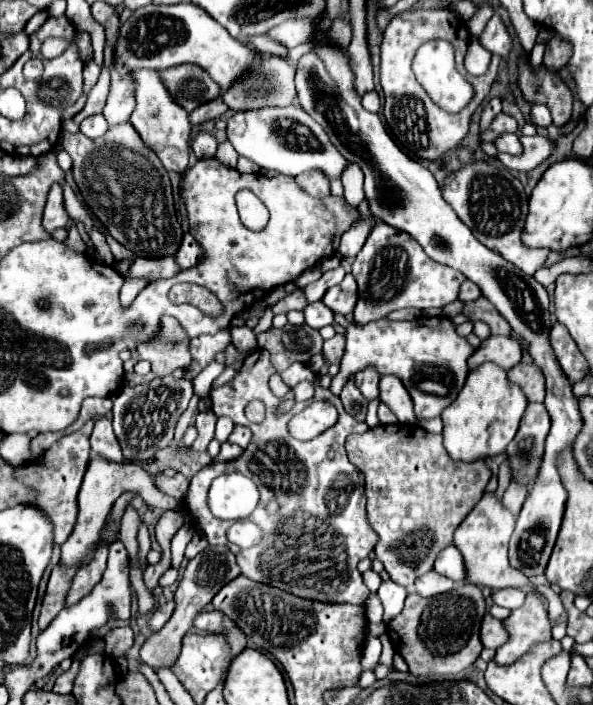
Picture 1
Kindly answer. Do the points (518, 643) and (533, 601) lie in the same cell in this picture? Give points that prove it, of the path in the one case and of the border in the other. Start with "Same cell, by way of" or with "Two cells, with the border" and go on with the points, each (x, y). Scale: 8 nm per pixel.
Same cell, by way of (521, 620)

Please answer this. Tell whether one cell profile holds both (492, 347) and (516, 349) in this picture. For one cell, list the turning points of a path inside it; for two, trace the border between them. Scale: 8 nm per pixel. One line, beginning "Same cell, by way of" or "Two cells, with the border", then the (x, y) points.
Same cell, by way of (495, 350)

